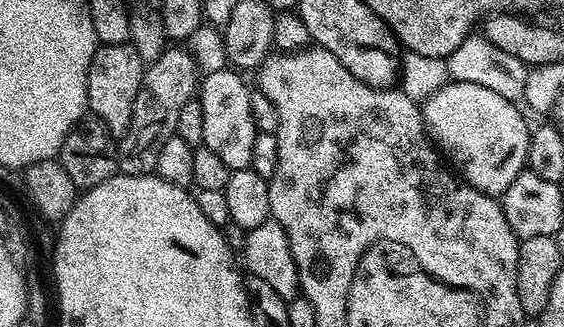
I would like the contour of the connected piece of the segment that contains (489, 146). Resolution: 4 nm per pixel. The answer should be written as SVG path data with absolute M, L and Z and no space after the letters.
M450 81L424 101L421 111L431 142L440 150L441 156L453 166L457 176L469 188L479 189L481 193L498 199L508 191L508 187L512 187L512 179L516 179L516 175L526 169L531 126L526 125L518 108L515 102L504 99L502 95L496 95L496 91L488 91L488 87L480 87L478 83Z

